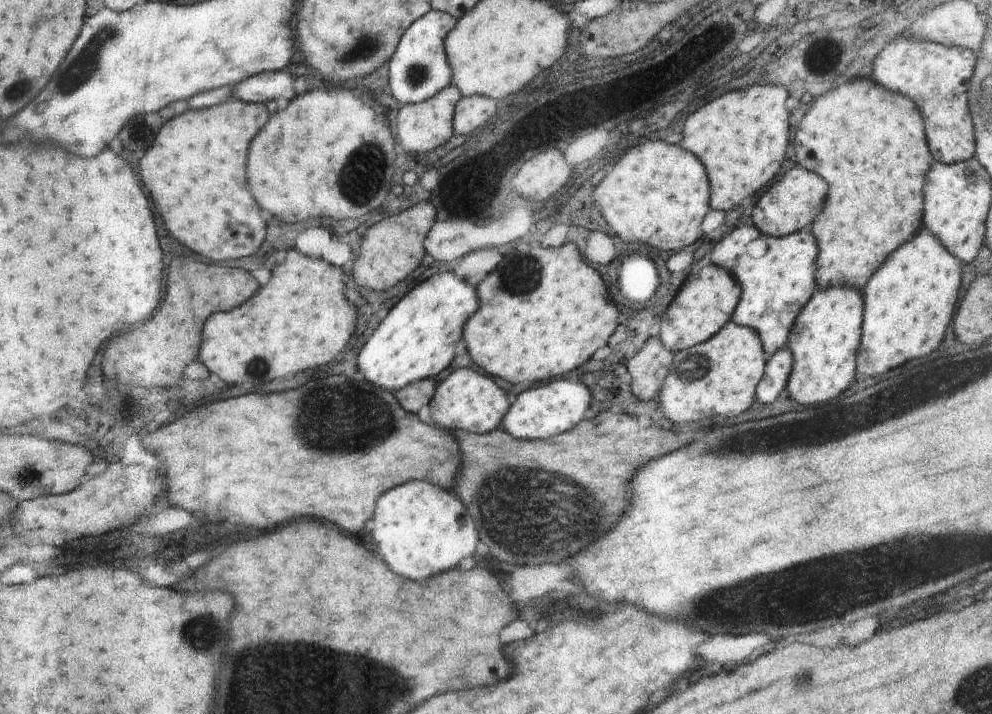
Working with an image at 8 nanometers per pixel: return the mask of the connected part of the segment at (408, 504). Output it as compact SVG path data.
M406 482L376 500L374 540L380 554L400 576L422 580L454 568L478 546L478 532L464 504L428 482Z

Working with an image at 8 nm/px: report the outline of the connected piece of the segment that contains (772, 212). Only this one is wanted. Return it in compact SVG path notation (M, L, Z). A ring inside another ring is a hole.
M800 166L792 167L778 182L774 182L755 204L752 211L753 225L762 234L771 237L785 237L808 229L823 209L827 192L828 184L820 176Z

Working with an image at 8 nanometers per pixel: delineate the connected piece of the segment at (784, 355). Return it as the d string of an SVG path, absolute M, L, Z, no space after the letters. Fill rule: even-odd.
M788 346L766 357L765 373L756 387L755 398L762 404L772 404L787 388L787 382L793 369L792 351Z

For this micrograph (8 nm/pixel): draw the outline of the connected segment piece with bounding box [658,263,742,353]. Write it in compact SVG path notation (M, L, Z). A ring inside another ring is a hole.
M710 263L695 276L690 276L690 283L676 295L668 316L662 318L659 339L673 353L706 342L712 338L725 324L732 320L737 304L741 300L742 288L734 276L724 267Z

